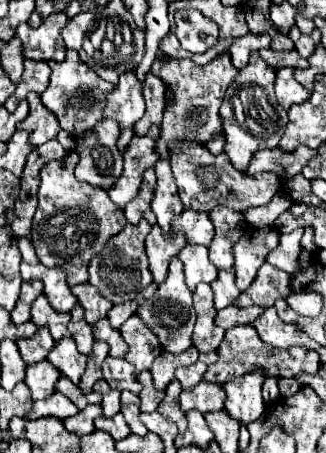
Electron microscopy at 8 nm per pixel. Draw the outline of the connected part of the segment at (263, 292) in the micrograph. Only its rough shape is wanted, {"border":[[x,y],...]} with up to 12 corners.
{"border":[[265,261],[237,307],[273,307],[293,291],[291,273]]}

